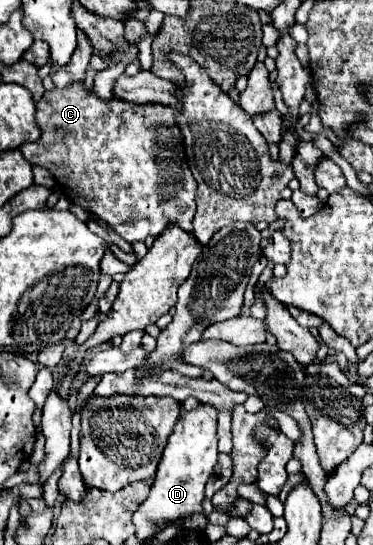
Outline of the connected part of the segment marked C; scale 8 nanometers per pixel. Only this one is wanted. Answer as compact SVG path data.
M74 83L74 85L70 85L70 87L66 87L66 89L62 89L62 91L58 91L58 89L54 89L52 93L44 93L44 97L40 99L40 103L36 105L36 119L38 119L38 125L40 125L40 129L42 129L42 137L36 141L36 143L26 143L26 145L22 145L20 147L20 151L22 151L22 155L24 155L24 159L30 163L30 165L40 165L40 167L44 167L44 169L48 169L54 177L56 177L56 181L58 181L58 185L62 187L62 191L64 191L64 195L72 201L72 203L76 203L76 205L80 205L82 209L86 209L88 213L94 213L94 215L98 215L102 221L106 221L122 239L126 239L126 241L144 241L146 237L158 237L158 235L162 235L166 229L168 229L168 225L178 225L180 229L184 229L184 231L188 231L188 233L192 233L194 235L194 229L192 229L192 217L194 217L194 213L196 213L196 201L194 201L194 195L196 195L196 181L194 181L194 177L192 177L192 173L190 173L190 169L188 169L188 165L186 165L186 155L182 155L182 133L178 131L178 125L176 125L176 117L178 117L178 111L174 111L172 107L168 107L168 105L136 105L136 103L128 103L128 101L122 101L122 99L112 99L112 101L108 101L108 103L104 103L104 101L100 101L94 93L86 93L84 91L84 85L78 85L78 83Z

